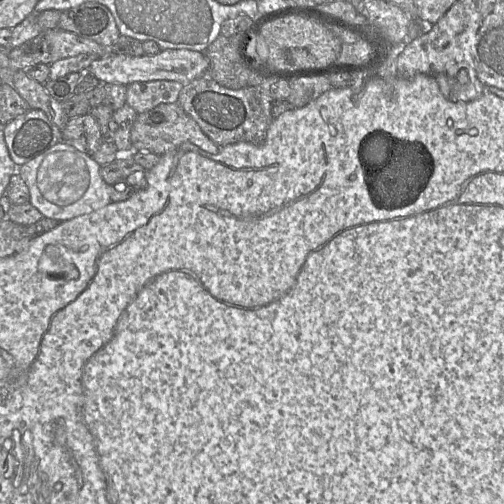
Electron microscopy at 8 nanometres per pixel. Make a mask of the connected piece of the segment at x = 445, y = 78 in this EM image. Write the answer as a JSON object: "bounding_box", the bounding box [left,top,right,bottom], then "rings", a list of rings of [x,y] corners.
{"bounding_box":[434,67,484,102],"rings":[[[472,67],[459,70],[454,77],[446,73],[434,77],[441,85],[443,96],[452,102],[471,102],[484,93],[484,85]]]}

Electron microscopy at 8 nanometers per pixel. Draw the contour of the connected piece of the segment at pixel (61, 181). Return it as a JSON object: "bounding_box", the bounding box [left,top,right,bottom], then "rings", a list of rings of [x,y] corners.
{"bounding_box":[18,141,111,222],"rings":[[[63,141],[46,150],[38,157],[18,168],[18,174],[26,183],[30,193],[30,204],[39,210],[43,217],[64,222],[90,214],[111,203],[110,186],[101,177],[101,166],[89,155],[80,152]]]}

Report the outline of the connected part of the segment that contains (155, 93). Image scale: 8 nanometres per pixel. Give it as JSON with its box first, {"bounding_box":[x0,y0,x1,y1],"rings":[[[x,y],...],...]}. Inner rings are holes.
{"bounding_box":[126,80,182,114],"rings":[[[168,80],[135,82],[127,85],[126,104],[141,114],[160,104],[177,103],[182,88],[181,83]]]}

